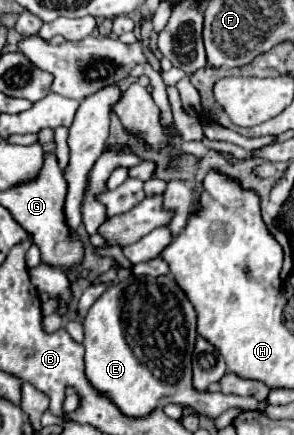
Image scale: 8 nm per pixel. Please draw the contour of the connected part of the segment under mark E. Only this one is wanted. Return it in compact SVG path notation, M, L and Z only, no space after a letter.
M171 274L151 278L151 276L129 276L111 286L87 312L83 320L85 328L85 376L89 384L105 398L109 398L125 416L145 418L153 410L163 408L165 404L191 406L203 416L217 418L229 408L239 410L265 410L267 402L253 396L235 396L235 394L211 394L197 392L191 384L191 350L195 348L197 330L195 330L195 310L187 300L185 292L177 286Z

